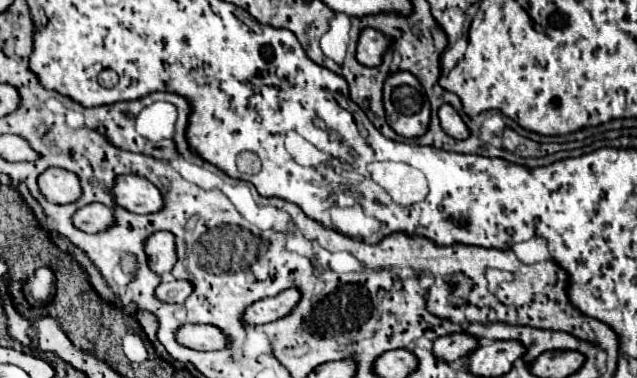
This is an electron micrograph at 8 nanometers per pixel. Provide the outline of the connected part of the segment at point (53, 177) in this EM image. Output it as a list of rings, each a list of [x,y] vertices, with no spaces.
[[[50,167],[40,175],[40,191],[44,193],[44,197],[52,203],[74,203],[80,199],[82,195],[82,185],[76,173],[66,171],[66,169],[58,169],[58,167]]]

